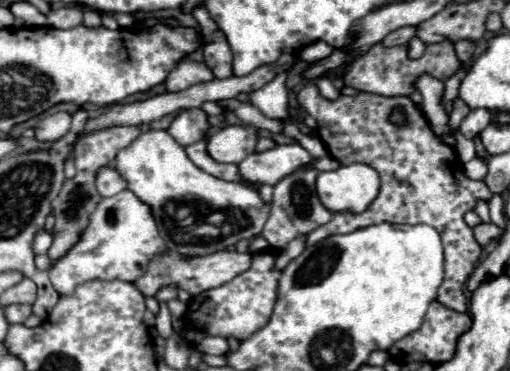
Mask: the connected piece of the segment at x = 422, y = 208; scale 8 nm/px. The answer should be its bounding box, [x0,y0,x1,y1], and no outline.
[297,84,493,312]

